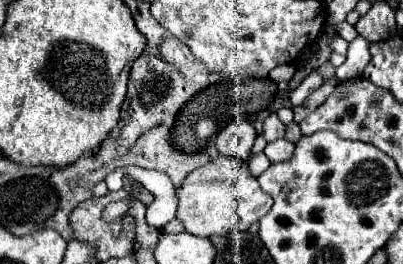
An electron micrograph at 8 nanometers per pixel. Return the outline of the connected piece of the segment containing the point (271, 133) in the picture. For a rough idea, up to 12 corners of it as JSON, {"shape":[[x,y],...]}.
{"shape":[[272,112],[264,120],[262,136],[274,142],[284,136],[286,126]]}

